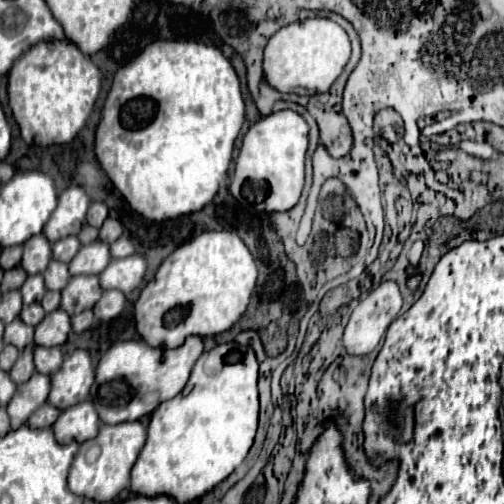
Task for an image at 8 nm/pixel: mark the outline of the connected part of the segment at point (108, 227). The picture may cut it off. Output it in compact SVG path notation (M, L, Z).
M107 217L105 223L103 223L103 227L99 229L99 241L107 241L107 245L109 245L109 243L113 243L115 239L119 239L121 233L123 233L121 223L119 223L117 219Z

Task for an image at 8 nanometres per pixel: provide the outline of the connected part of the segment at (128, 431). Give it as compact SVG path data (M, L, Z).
M139 421L101 425L95 443L91 439L79 447L79 453L69 471L69 489L81 497L95 499L101 503L115 499L123 489L129 487L129 473L143 445L145 445L145 427Z

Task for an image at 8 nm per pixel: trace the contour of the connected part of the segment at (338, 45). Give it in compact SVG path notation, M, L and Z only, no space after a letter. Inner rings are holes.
M313 17L295 21L279 29L265 47L265 81L281 91L295 95L317 95L325 93L335 79L341 75L351 55L351 43L341 25L325 17Z

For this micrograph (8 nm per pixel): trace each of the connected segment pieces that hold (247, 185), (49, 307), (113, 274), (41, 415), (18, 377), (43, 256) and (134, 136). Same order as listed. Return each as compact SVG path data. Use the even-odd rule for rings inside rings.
M277 111L251 125L237 155L235 175L229 187L231 195L243 207L253 207L255 211L273 213L295 207L305 183L307 135L309 127L295 111Z
M47 291L43 301L41 301L45 313L51 313L51 311L59 309L59 303L61 303L61 293L59 291Z
M131 255L123 259L111 259L105 271L99 275L103 289L119 289L123 293L133 291L145 275L145 259Z
M45 403L45 405L41 405L31 417L29 417L29 421L27 421L27 425L31 427L31 429L43 429L43 427L51 427L55 421L57 421L57 417L59 417L59 409L55 409L53 405L49 405L49 403Z
M27 347L25 351L21 351L21 355L15 361L15 365L9 371L9 375L19 385L19 383L27 381L33 375L33 371L35 371L35 365L33 365L33 347Z
M45 235L39 237L31 237L31 241L27 241L27 245L23 245L23 259L21 259L21 267L27 273L43 273L45 267L51 261L51 245L47 241Z
M153 41L147 45L139 57L135 57L131 63L123 65L113 79L111 91L107 95L101 121L97 125L97 135L95 135L95 155L99 159L99 165L107 173L107 177L113 181L115 189L125 197L125 201L145 219L149 221L165 221L165 219L177 219L181 215L189 215L195 211L201 211L219 191L221 181L227 177L227 169L233 157L235 140L237 139L241 125L245 121L245 103L241 97L239 89L239 79L235 75L235 69L231 67L229 59L223 57L223 53L217 47L197 43L197 41Z

